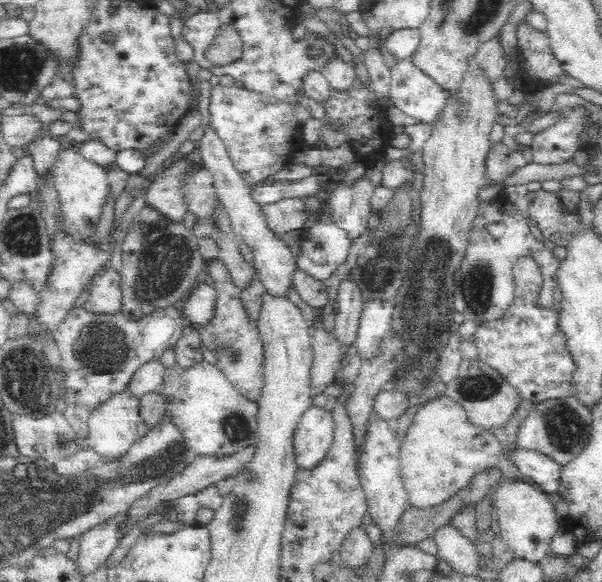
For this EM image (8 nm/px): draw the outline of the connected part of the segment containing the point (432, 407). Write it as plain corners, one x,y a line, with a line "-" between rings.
439,394
421,404
400,444
401,477
410,505
424,508
442,504
457,491
466,488
475,476
485,470
493,469
493,466
497,466
499,471
505,470
507,460
501,455
500,449
501,444
492,438
488,429
475,426
469,420
466,410
447,395

